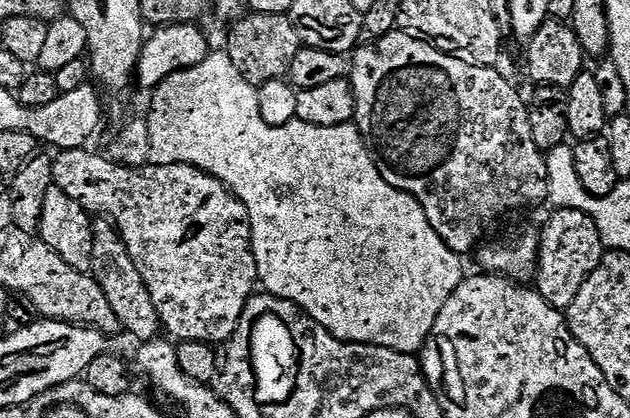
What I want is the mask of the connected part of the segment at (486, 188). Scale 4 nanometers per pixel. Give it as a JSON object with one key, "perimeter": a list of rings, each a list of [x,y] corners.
{"perimeter":[[[396,31],[376,41],[360,44],[354,50],[349,61],[349,80],[355,100],[353,123],[358,127],[360,135],[363,136],[363,142],[377,171],[381,171],[381,179],[385,179],[385,183],[389,183],[389,187],[400,189],[403,193],[408,193],[410,197],[415,197],[417,203],[421,203],[421,207],[425,211],[425,219],[429,219],[429,227],[433,227],[433,231],[437,231],[437,235],[441,235],[444,243],[460,255],[466,255],[471,248],[474,250],[480,244],[478,241],[482,239],[483,232],[494,221],[501,220],[506,213],[515,213],[518,209],[527,209],[530,205],[539,205],[542,201],[548,200],[547,159],[545,153],[538,149],[536,143],[533,143],[527,105],[524,98],[519,98],[518,91],[498,73],[499,71],[498,68],[477,65],[470,59],[452,55],[450,52],[436,47],[430,40],[420,39],[407,31]]]}

